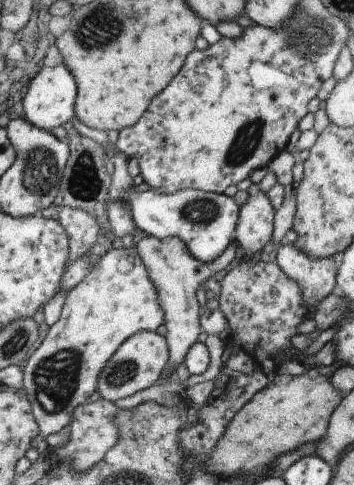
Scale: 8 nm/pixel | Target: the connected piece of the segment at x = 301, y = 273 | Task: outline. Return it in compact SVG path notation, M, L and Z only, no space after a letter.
M282 244L277 248L274 262L302 289L302 301L308 307L308 318L312 318L314 307L333 292L338 257L312 259L292 245Z

